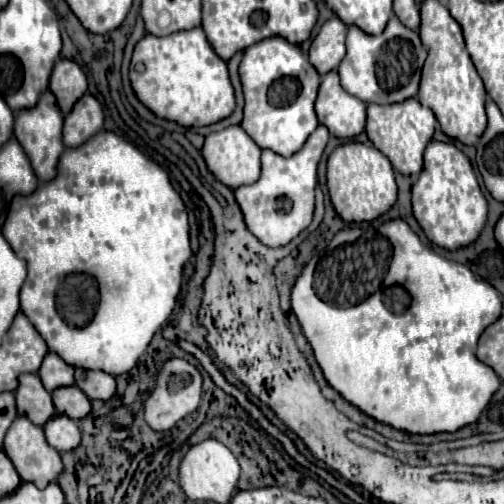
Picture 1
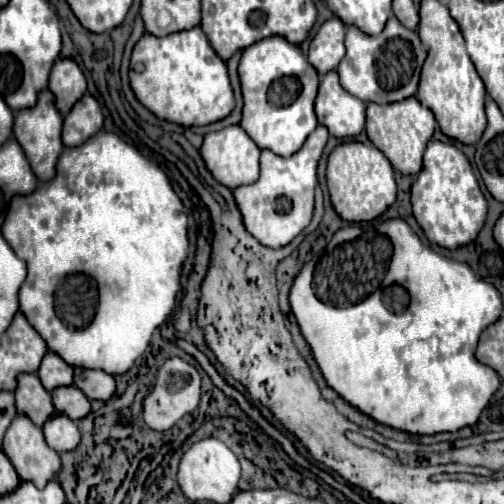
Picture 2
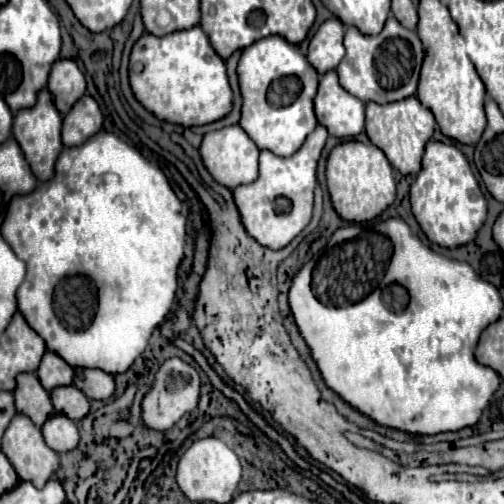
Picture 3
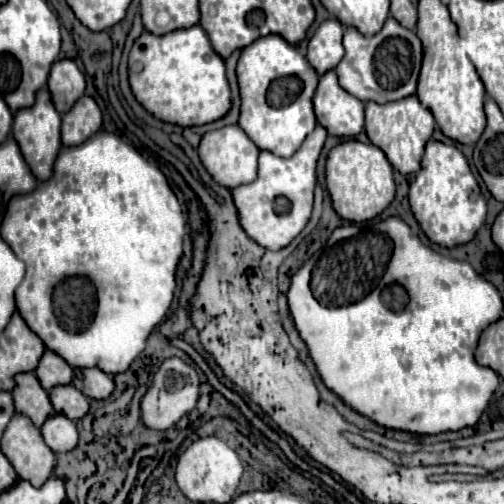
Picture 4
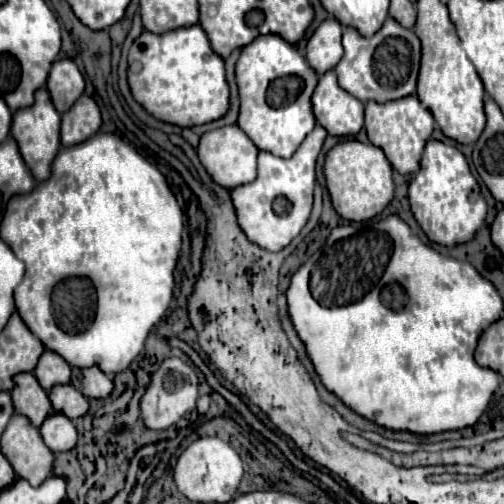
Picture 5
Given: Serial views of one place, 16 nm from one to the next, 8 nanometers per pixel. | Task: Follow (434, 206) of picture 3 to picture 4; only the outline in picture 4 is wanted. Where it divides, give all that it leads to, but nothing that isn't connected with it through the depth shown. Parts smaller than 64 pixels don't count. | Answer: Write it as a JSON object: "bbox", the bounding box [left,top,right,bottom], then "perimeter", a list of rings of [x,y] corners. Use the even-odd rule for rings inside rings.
{"bbox":[410,140,486,248],"perimeter":[[[438,140],[426,144],[422,168],[410,184],[410,206],[428,240],[446,248],[470,242],[486,220],[486,200],[466,156],[456,146]]]}

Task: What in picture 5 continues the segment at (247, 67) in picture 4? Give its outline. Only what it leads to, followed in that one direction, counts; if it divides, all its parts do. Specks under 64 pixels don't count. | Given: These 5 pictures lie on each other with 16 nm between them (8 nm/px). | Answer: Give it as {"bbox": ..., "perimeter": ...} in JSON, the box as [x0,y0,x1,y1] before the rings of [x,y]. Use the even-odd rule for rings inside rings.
{"bbox":[236,36,318,158],"perimeter":[[[260,36],[260,40],[242,48],[236,62],[236,82],[240,92],[238,126],[258,146],[258,150],[290,158],[316,126],[312,94],[318,84],[318,74],[314,68],[280,36]]]}

